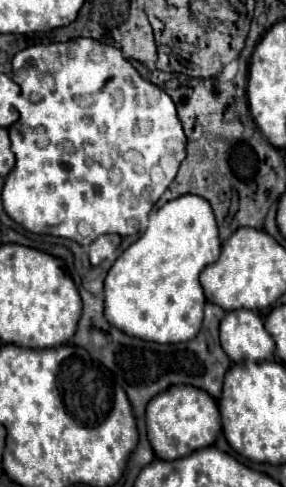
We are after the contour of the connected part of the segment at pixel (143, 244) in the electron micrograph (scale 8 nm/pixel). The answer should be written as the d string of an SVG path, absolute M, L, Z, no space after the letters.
M183 195L179 199L173 199L169 203L165 203L161 209L155 211L155 215L149 219L149 227L147 231L129 247L123 251L123 255L113 263L113 267L109 269L107 277L105 277L105 317L107 321L117 327L119 331L125 331L127 335L133 335L137 339L149 339L149 341L155 341L155 343L183 343L183 341L189 341L197 335L197 331L201 329L201 323L203 323L203 307L205 307L205 295L203 295L203 289L199 285L199 275L201 271L209 265L209 263L215 263L217 257L221 253L221 241L219 241L219 233L217 233L217 223L215 223L215 215L211 211L211 205L197 197L197 195Z

